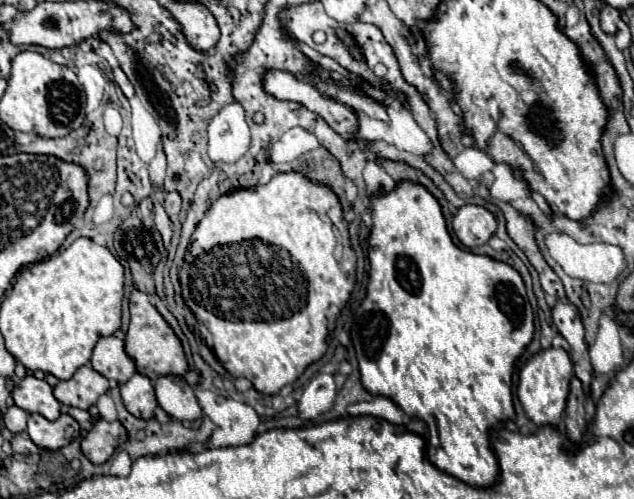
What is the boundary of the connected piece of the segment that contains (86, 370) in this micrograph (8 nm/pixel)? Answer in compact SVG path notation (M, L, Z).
M91 365L79 367L71 379L59 381L53 387L55 397L61 403L79 409L89 409L91 405L97 403L97 397L107 391L109 391L109 381L101 377Z

